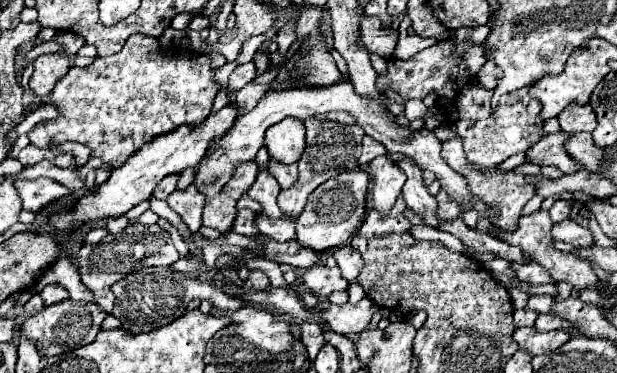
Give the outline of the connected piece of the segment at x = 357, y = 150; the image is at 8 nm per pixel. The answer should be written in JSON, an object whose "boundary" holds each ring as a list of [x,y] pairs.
{"boundary":[[[309,119],[305,121],[307,127],[307,147],[301,155],[301,159],[297,161],[299,165],[299,179],[295,183],[295,187],[289,187],[285,191],[279,193],[279,207],[285,215],[285,219],[297,219],[301,215],[301,211],[307,205],[309,195],[327,179],[343,173],[343,171],[351,171],[351,169],[359,169],[359,155],[361,155],[361,141],[365,137],[363,129],[359,125],[343,125],[343,123],[335,123],[335,121],[315,121]]]}

